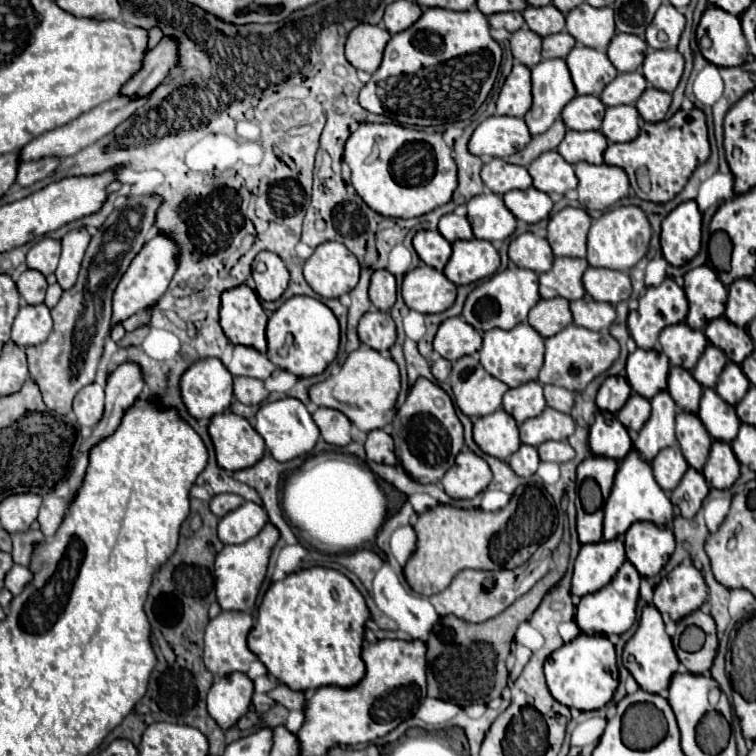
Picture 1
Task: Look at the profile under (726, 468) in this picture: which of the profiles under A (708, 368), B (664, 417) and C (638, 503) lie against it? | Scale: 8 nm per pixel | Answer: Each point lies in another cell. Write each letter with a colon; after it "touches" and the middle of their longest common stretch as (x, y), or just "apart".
A: apart
B: apart
C: apart

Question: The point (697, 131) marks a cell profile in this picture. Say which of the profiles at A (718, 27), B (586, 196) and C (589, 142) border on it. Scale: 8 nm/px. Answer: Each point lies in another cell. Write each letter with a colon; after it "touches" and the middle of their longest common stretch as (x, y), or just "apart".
A: apart
B: touches (617, 166)
C: touches (604, 152)

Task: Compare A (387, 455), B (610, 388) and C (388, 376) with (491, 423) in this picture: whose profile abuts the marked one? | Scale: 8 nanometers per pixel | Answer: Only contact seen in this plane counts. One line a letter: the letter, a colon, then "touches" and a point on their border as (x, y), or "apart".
A: apart
B: apart
C: apart

